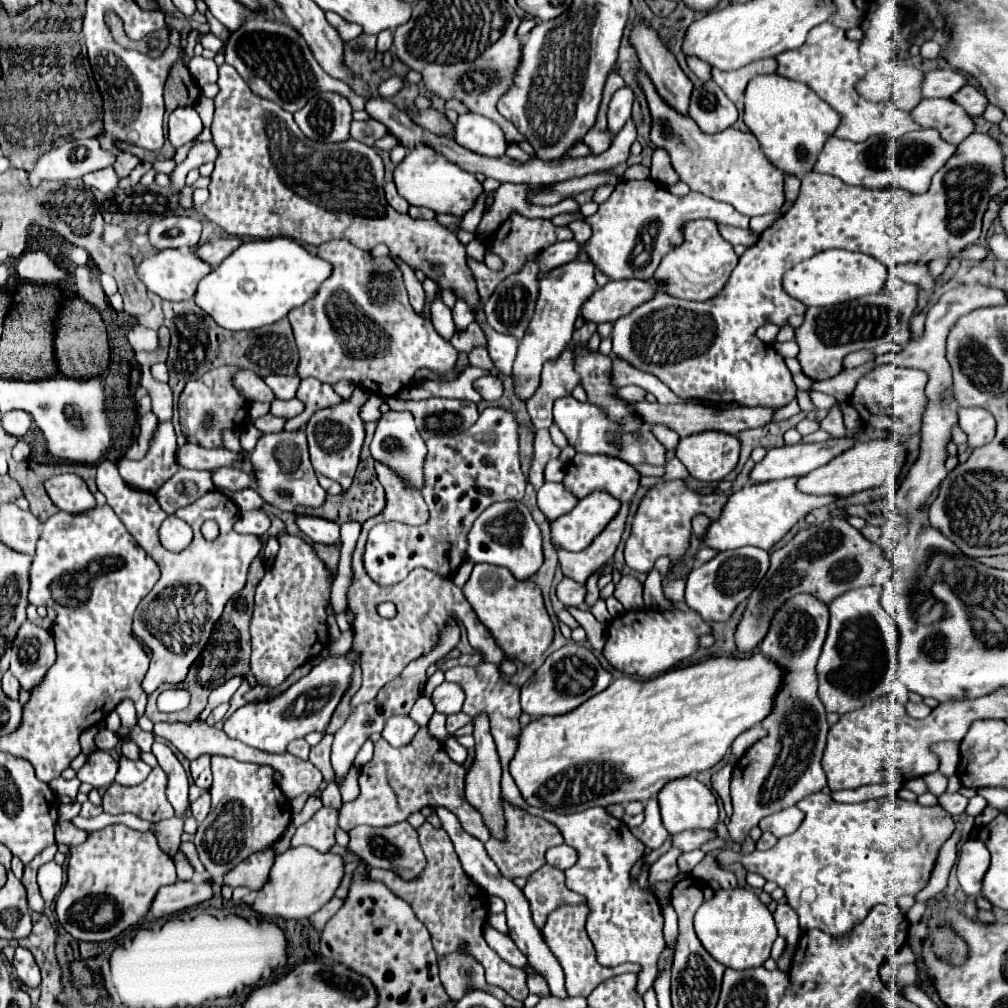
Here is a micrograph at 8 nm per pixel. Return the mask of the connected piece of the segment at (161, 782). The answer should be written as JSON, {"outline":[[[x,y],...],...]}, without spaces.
{"outline":[[[154,767],[148,779],[136,787],[122,787],[112,783],[104,797],[104,813],[134,813],[140,819],[158,823],[162,819],[174,817],[174,809],[166,799],[166,773],[160,767]]]}

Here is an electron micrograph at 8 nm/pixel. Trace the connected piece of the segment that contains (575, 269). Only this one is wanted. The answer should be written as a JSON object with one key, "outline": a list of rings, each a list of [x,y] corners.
{"outline":[[[574,259],[566,265],[560,265],[558,269],[552,269],[550,273],[544,273],[544,277],[540,279],[540,295],[536,303],[536,313],[534,313],[534,319],[530,321],[530,327],[524,339],[518,345],[518,355],[514,361],[514,387],[520,399],[532,397],[532,393],[540,385],[542,365],[548,359],[556,359],[566,347],[566,343],[572,339],[574,323],[580,315],[582,303],[598,289],[594,281],[594,271],[596,267],[592,261]]]}

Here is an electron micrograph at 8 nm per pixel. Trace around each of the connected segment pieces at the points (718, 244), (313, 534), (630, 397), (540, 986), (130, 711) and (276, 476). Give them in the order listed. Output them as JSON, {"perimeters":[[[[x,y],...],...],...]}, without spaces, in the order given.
{"perimeters":[[[[712,219],[688,221],[682,227],[682,237],[682,245],[678,245],[678,249],[672,249],[654,273],[656,281],[666,281],[666,285],[662,285],[662,289],[658,291],[690,301],[708,301],[716,297],[730,279],[730,273],[738,263],[738,255],[734,253],[732,245],[722,239]]],[[[294,513],[294,517],[296,517],[296,525],[300,527],[300,531],[304,531],[312,541],[326,543],[326,545],[332,545],[338,541],[340,533],[334,521],[312,517],[312,515],[298,515],[298,513]]],[[[630,385],[630,387],[618,389],[616,395],[618,395],[622,401],[642,401],[644,395],[646,395],[646,391],[644,391],[644,389],[638,389],[638,387],[634,387],[634,385]]],[[[538,977],[528,979],[528,989],[530,989],[530,993],[538,993],[538,995],[542,995],[542,997],[548,997],[548,995],[550,995],[546,981],[542,981],[542,979],[538,979]]],[[[124,699],[118,707],[116,707],[116,713],[120,715],[120,729],[116,731],[116,735],[118,737],[130,737],[130,731],[132,731],[132,727],[136,725],[136,721],[138,721],[138,717],[136,717],[136,711],[134,711],[134,703],[130,701],[130,699]]],[[[304,427],[298,431],[278,431],[278,433],[266,433],[258,439],[252,457],[250,457],[254,475],[256,475],[256,487],[258,493],[272,505],[276,505],[282,511],[294,511],[298,505],[306,507],[318,507],[324,503],[324,489],[318,485],[316,473],[308,459],[308,445],[306,445],[306,431]]]]}

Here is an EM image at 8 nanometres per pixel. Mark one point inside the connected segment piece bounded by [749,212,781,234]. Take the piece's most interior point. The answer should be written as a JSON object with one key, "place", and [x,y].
{"place":[759,223]}

